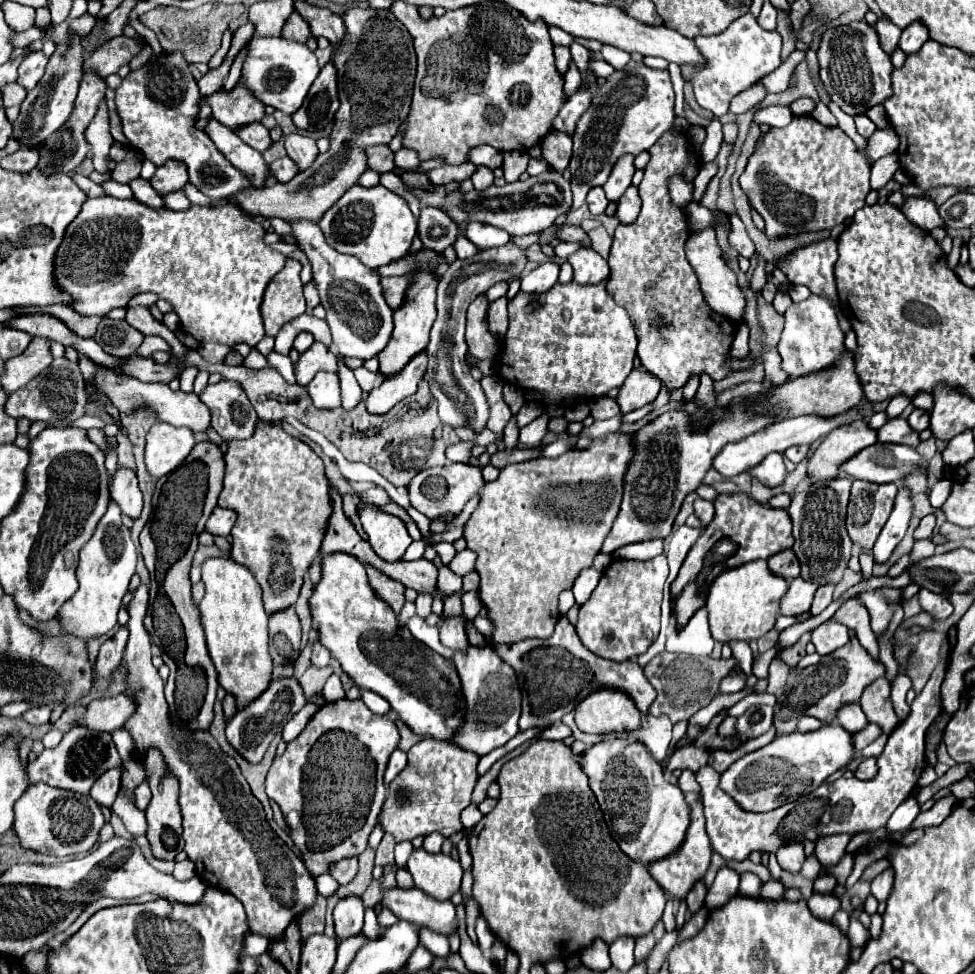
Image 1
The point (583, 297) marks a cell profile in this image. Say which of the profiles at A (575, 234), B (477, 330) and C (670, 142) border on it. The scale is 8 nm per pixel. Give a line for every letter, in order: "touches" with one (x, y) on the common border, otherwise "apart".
A: apart
B: touches (499, 349)
C: touches (626, 312)

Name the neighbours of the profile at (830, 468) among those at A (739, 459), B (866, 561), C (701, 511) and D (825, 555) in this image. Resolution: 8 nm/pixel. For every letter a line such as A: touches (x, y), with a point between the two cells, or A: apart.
A: touches (827, 434)
B: apart
C: apart
D: touches (824, 480)

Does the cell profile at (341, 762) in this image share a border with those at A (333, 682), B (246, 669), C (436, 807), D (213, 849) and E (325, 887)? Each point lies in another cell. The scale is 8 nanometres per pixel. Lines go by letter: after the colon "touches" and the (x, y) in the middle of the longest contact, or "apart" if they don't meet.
A: touches (335, 700)
B: apart
C: touches (380, 812)
D: touches (306, 869)
E: touches (321, 874)

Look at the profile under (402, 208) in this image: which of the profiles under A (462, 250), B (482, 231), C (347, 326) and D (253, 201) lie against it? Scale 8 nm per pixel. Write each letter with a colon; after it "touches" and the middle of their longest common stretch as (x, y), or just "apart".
A: apart
B: apart
C: touches (343, 252)
D: touches (336, 201)

